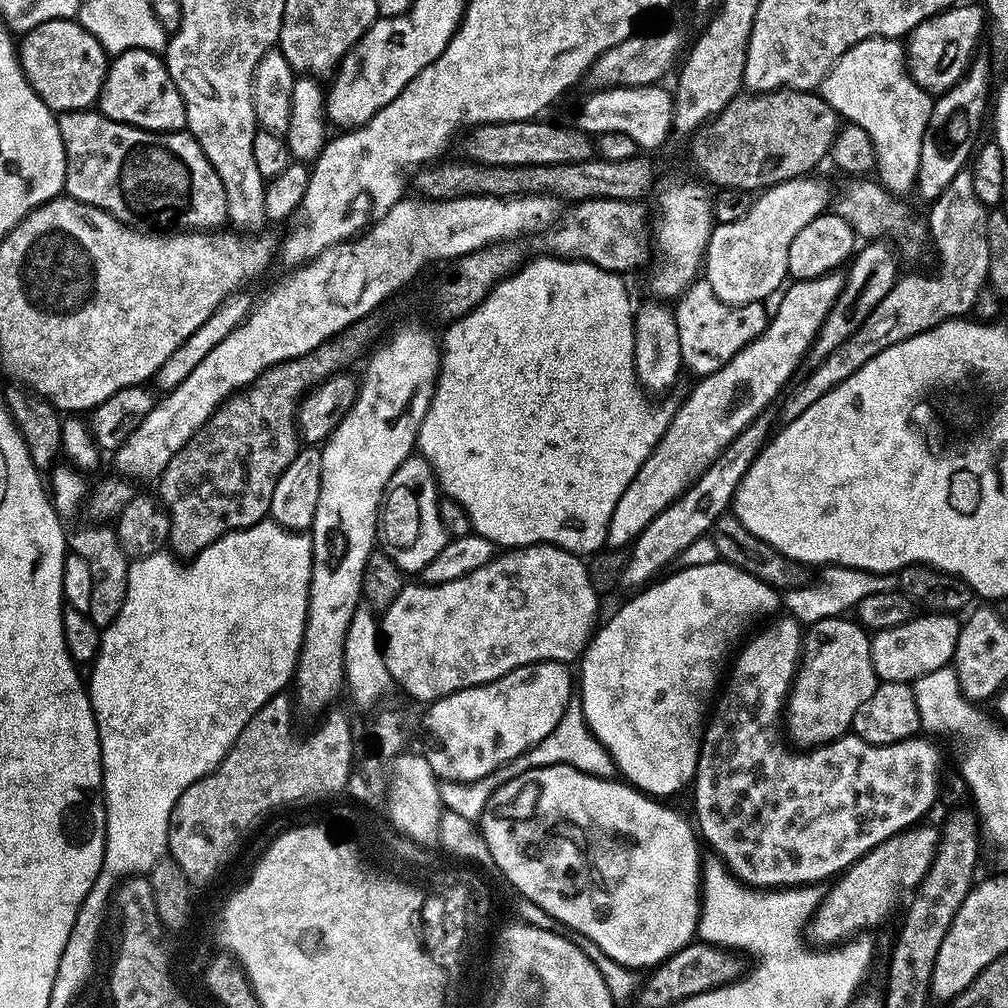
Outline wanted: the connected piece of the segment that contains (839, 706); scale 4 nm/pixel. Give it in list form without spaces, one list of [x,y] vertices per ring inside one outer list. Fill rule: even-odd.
[[[848,618],[819,621],[806,632],[802,644],[804,665],[794,676],[786,701],[786,720],[791,743],[804,750],[815,750],[833,744],[853,731],[858,710],[870,698],[874,698],[878,687],[878,677],[872,661],[872,640],[869,633],[859,623],[851,624]]]

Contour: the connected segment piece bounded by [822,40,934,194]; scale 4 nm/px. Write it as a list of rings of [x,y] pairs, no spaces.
[[[867,40],[858,46],[854,46],[841,60],[835,64],[830,70],[830,74],[825,78],[822,85],[822,95],[824,100],[833,110],[837,112],[845,121],[857,124],[862,130],[866,130],[866,134],[870,134],[870,138],[876,147],[876,163],[878,165],[878,180],[883,184],[889,192],[893,194],[901,194],[900,192],[912,192],[917,187],[917,180],[919,178],[919,168],[922,162],[923,140],[927,133],[927,128],[930,126],[932,108],[934,105],[933,97],[929,96],[927,92],[923,92],[914,82],[914,78],[908,73],[908,53],[905,45],[898,40]]]

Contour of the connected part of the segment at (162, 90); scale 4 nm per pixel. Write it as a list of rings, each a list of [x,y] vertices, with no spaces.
[[[146,50],[123,52],[111,61],[98,111],[114,122],[147,132],[183,132],[188,127],[188,107],[178,86],[174,86],[174,78],[170,78],[167,63]]]

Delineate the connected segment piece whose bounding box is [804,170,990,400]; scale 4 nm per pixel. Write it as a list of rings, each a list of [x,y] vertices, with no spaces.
[[[962,171],[949,188],[941,194],[939,200],[931,205],[932,220],[930,219],[930,240],[936,244],[936,252],[940,255],[940,269],[933,276],[919,276],[912,272],[909,276],[901,275],[897,279],[896,285],[884,295],[883,302],[868,315],[866,321],[839,350],[830,356],[814,373],[804,386],[807,399],[821,400],[826,398],[842,382],[854,378],[858,370],[862,370],[878,354],[898,346],[915,336],[921,336],[923,332],[929,332],[931,328],[937,328],[940,324],[945,324],[948,320],[958,320],[969,315],[972,307],[979,305],[980,291],[986,288],[989,283],[990,274],[990,245],[987,242],[987,218],[990,215],[986,205],[976,197],[974,182],[971,171]]]

